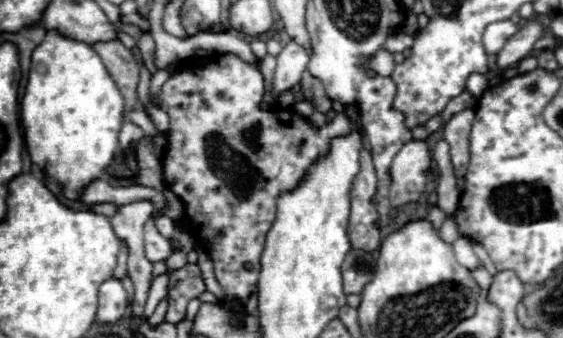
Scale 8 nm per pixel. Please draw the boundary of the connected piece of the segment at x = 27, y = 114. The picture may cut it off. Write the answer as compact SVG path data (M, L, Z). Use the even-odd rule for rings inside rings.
M48 31L46 39L32 53L30 79L22 97L20 117L32 163L38 165L48 179L54 179L62 185L62 193L66 199L74 201L82 197L84 189L90 183L108 173L108 167L112 165L118 151L118 133L124 123L122 113L124 103L120 91L94 49L86 43L66 39L58 31Z

